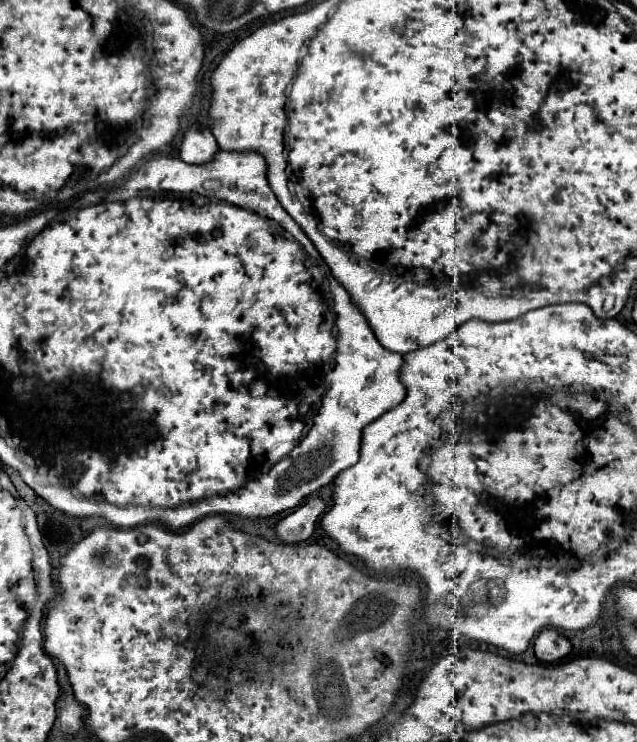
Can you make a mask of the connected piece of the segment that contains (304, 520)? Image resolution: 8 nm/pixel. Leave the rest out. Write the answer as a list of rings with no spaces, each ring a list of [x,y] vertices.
[[[311,498],[307,500],[303,506],[299,506],[295,512],[287,514],[283,520],[279,520],[279,524],[275,526],[275,534],[281,542],[289,542],[289,544],[297,544],[297,542],[305,542],[315,526],[317,526],[317,520],[321,518],[325,510],[325,504],[323,500],[319,498]]]

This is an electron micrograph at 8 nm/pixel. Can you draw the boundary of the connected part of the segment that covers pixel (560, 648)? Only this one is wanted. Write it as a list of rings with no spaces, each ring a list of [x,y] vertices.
[[[545,630],[537,636],[535,640],[535,656],[541,662],[557,662],[561,658],[565,658],[571,652],[571,642],[555,632],[555,630]]]

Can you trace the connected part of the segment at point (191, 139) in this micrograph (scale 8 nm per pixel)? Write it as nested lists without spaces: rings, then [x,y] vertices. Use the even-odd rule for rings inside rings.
[[[189,126],[187,132],[183,134],[179,156],[183,162],[189,162],[189,164],[205,164],[215,156],[217,150],[219,146],[207,126],[199,126],[199,128]]]

